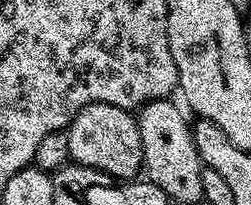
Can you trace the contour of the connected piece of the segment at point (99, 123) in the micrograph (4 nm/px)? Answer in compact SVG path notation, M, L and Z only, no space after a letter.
M89 104L80 110L80 114L76 114L65 133L69 159L73 163L98 168L118 182L126 182L129 176L134 176L137 172L139 175L142 168L140 126L137 115L131 109L111 104Z

